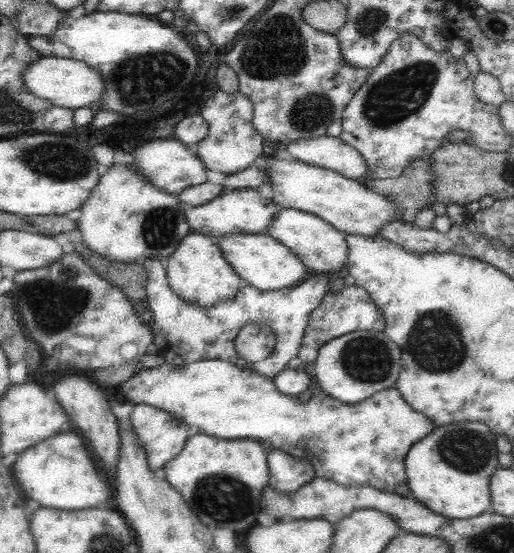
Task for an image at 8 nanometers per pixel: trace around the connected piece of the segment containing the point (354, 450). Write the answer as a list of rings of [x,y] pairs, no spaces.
[[[199,360],[185,366],[163,362],[161,366],[149,370],[145,368],[137,376],[119,384],[119,394],[127,400],[127,404],[147,404],[169,412],[187,426],[189,438],[205,434],[217,440],[269,442],[273,450],[287,452],[295,458],[307,458],[309,464],[315,466],[315,478],[331,480],[343,486],[369,486],[391,494],[397,484],[405,482],[405,454],[433,428],[433,424],[421,412],[415,412],[395,388],[375,392],[371,398],[357,404],[343,404],[331,396],[319,396],[315,392],[309,402],[301,404],[297,398],[281,394],[273,380],[267,380],[247,368],[241,370],[225,360]]]

